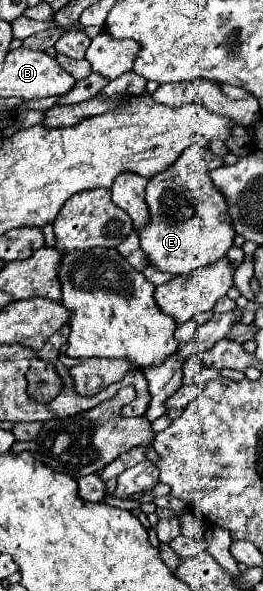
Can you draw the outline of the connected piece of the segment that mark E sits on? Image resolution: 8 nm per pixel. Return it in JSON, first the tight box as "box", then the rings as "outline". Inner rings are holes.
{"box":[138,145,234,275],"outline":[[[198,145],[182,151],[178,161],[154,175],[146,185],[146,203],[152,221],[138,231],[142,251],[160,271],[182,275],[222,259],[234,243],[234,227],[228,215],[226,197],[218,193],[210,171],[222,167],[222,157]]]}

